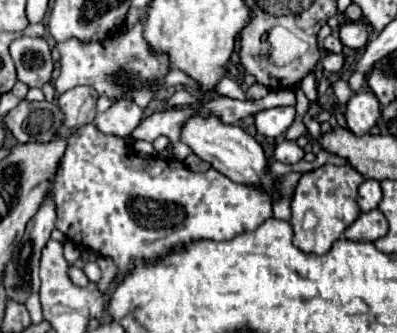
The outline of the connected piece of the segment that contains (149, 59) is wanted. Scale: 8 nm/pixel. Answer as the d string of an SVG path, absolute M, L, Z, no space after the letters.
M137 24L129 32L117 32L111 34L109 38L101 42L79 42L75 38L57 44L59 54L61 54L61 76L55 80L55 90L57 94L63 94L79 84L91 84L99 96L111 96L111 98L121 98L129 90L121 86L115 80L115 74L119 70L127 72L131 78L141 78L143 82L149 78L163 78L169 72L169 62L165 56L155 56L149 50L149 44L143 38L143 26Z

